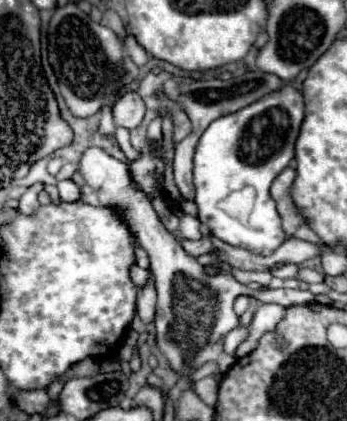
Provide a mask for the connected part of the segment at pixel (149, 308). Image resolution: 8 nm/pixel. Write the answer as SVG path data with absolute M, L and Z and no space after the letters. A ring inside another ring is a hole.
M149 276L147 284L137 290L137 312L143 322L151 322L155 316L155 304L157 304L157 292L153 276Z

